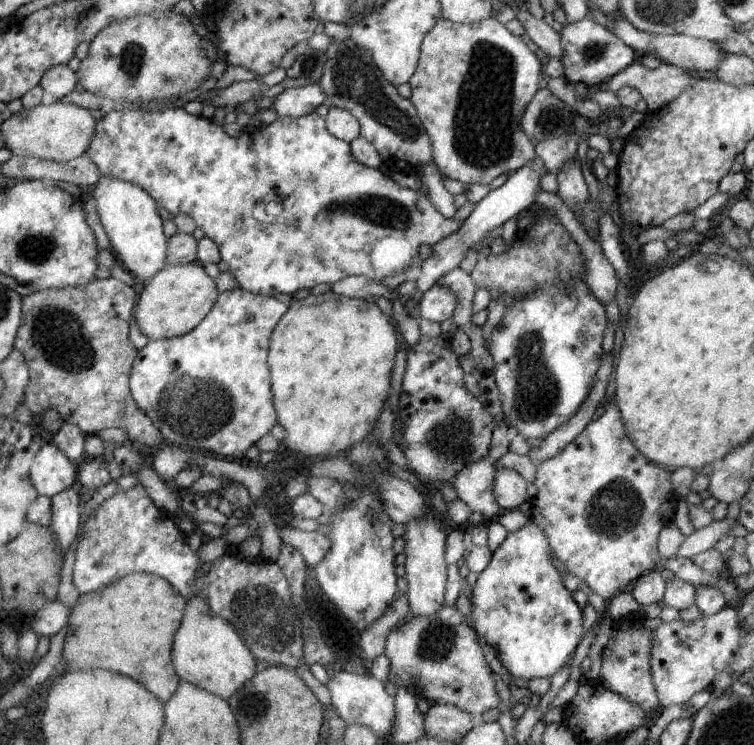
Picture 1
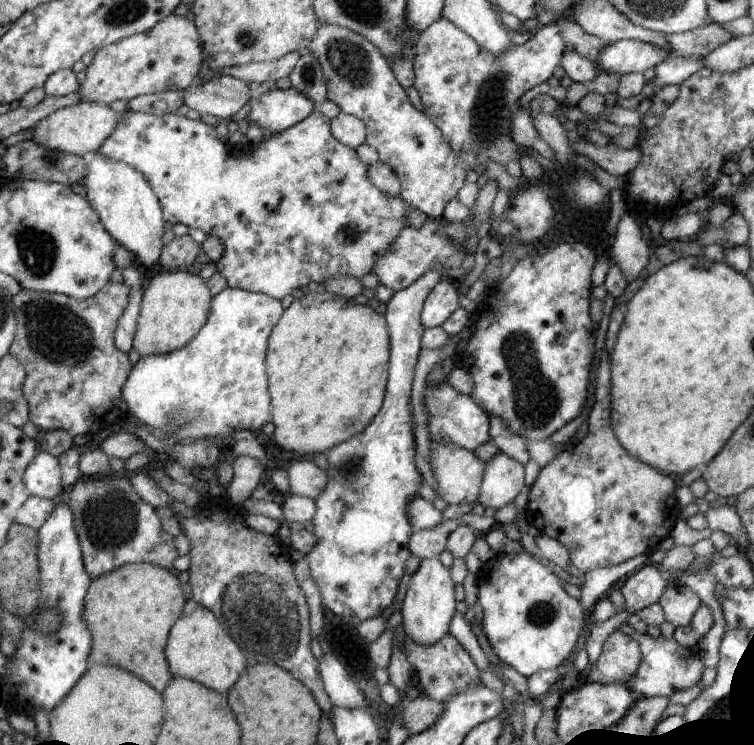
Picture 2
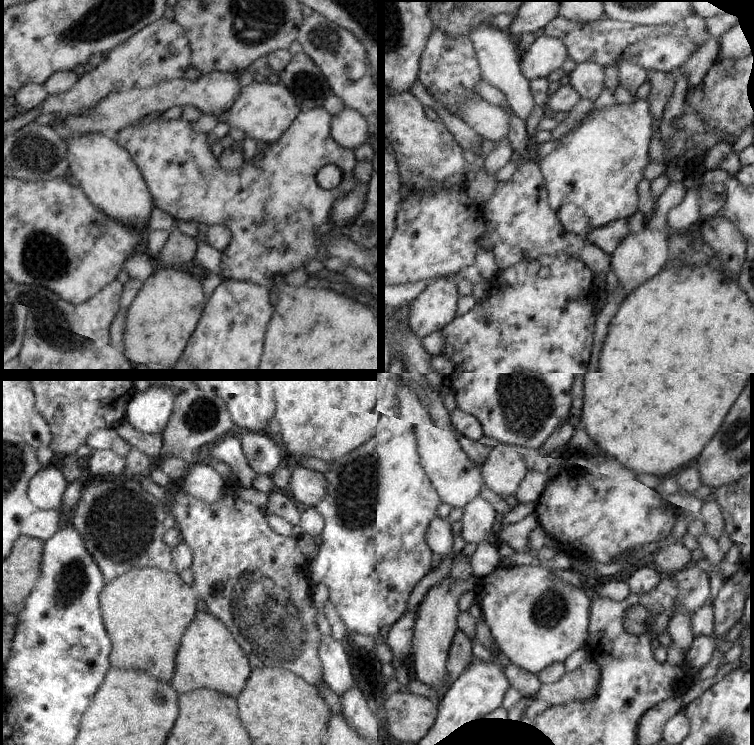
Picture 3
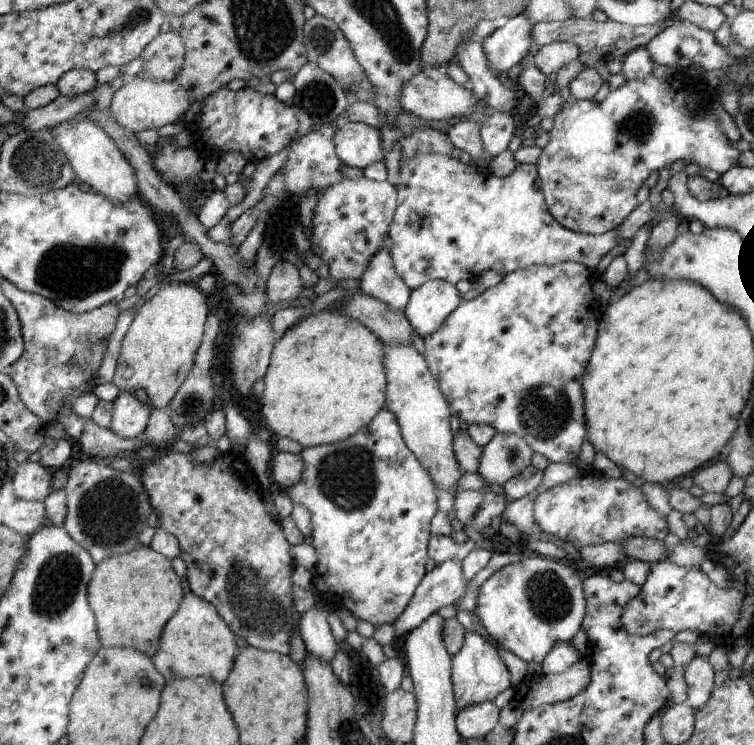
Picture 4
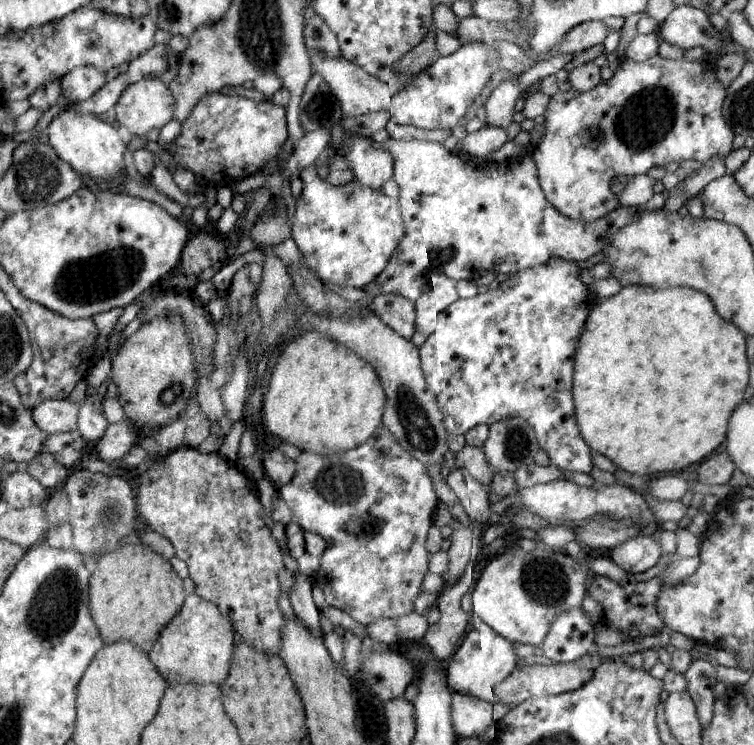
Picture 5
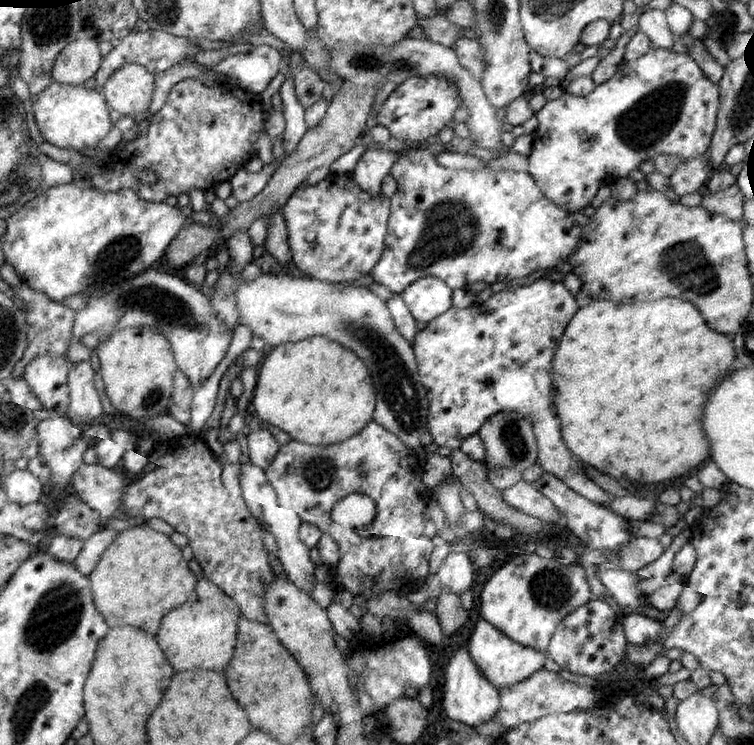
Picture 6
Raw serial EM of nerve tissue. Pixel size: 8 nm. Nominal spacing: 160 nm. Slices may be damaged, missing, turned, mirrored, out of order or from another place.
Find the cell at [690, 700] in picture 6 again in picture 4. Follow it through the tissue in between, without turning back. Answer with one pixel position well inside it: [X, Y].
[677, 726]

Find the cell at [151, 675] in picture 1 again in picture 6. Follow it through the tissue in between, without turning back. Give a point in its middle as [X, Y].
[142, 577]

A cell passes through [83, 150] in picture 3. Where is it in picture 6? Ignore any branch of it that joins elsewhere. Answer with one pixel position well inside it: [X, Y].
[78, 119]

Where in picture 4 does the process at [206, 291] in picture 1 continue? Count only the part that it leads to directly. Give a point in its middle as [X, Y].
[162, 346]

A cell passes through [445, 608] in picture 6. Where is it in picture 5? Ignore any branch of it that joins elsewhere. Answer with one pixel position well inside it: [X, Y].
[441, 637]

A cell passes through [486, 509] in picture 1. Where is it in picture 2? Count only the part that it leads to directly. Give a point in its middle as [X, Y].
[458, 473]

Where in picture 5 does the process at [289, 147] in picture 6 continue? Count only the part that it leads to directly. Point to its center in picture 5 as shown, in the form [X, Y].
[346, 234]

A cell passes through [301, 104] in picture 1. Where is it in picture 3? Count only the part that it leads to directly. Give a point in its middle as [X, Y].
[264, 111]

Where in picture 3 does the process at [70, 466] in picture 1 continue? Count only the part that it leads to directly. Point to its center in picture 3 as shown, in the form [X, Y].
[48, 489]

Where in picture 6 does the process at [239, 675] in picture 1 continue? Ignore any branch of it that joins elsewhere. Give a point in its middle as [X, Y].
[202, 634]

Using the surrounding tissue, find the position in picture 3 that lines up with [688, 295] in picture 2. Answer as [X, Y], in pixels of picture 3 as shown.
[687, 294]

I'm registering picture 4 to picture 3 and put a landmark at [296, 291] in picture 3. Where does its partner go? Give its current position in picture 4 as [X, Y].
[301, 298]

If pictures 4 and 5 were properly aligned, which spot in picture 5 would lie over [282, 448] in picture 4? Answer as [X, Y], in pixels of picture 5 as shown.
[283, 456]

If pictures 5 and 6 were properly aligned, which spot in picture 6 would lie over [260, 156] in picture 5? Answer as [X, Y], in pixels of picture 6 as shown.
[250, 145]

